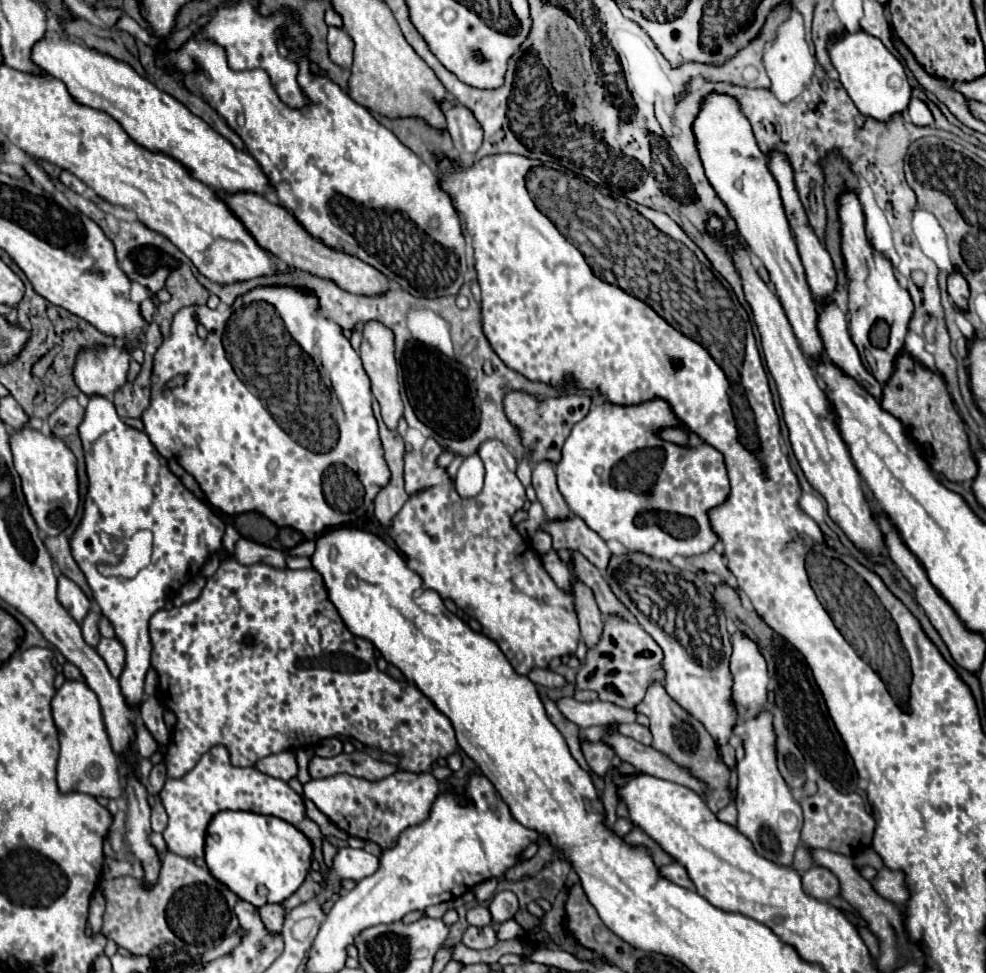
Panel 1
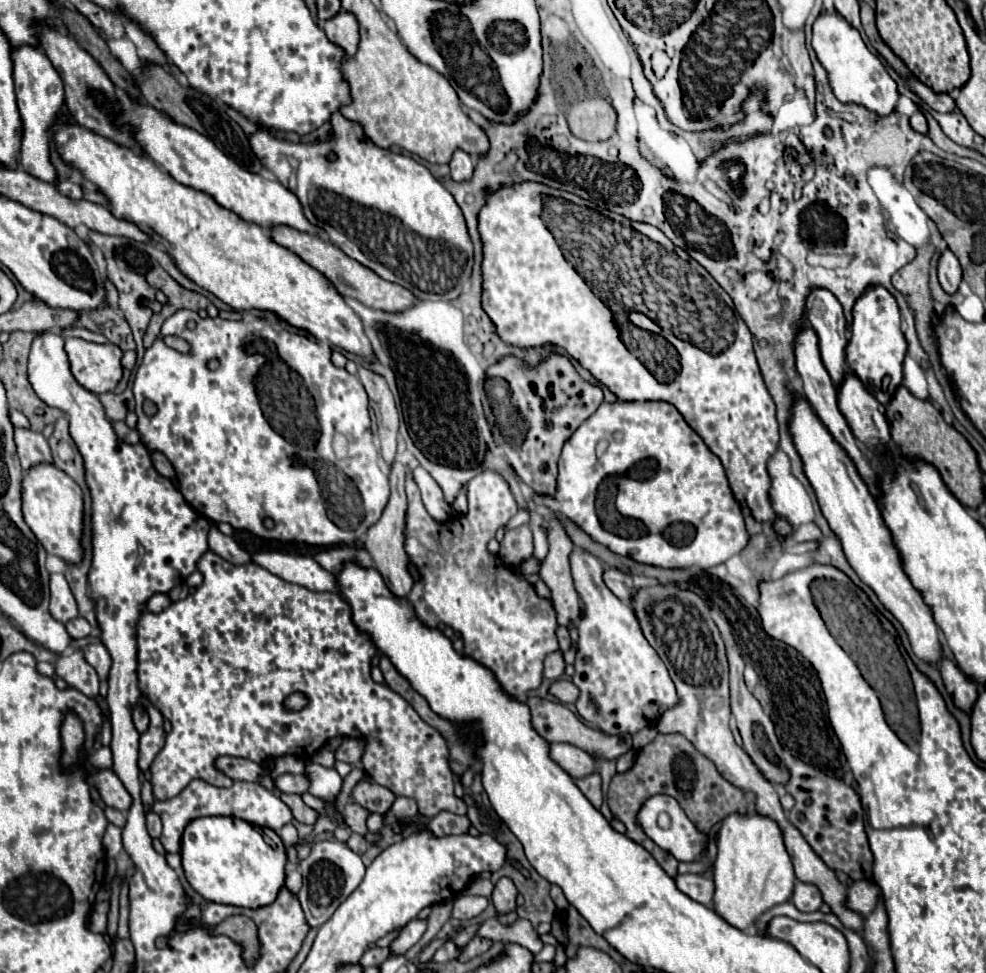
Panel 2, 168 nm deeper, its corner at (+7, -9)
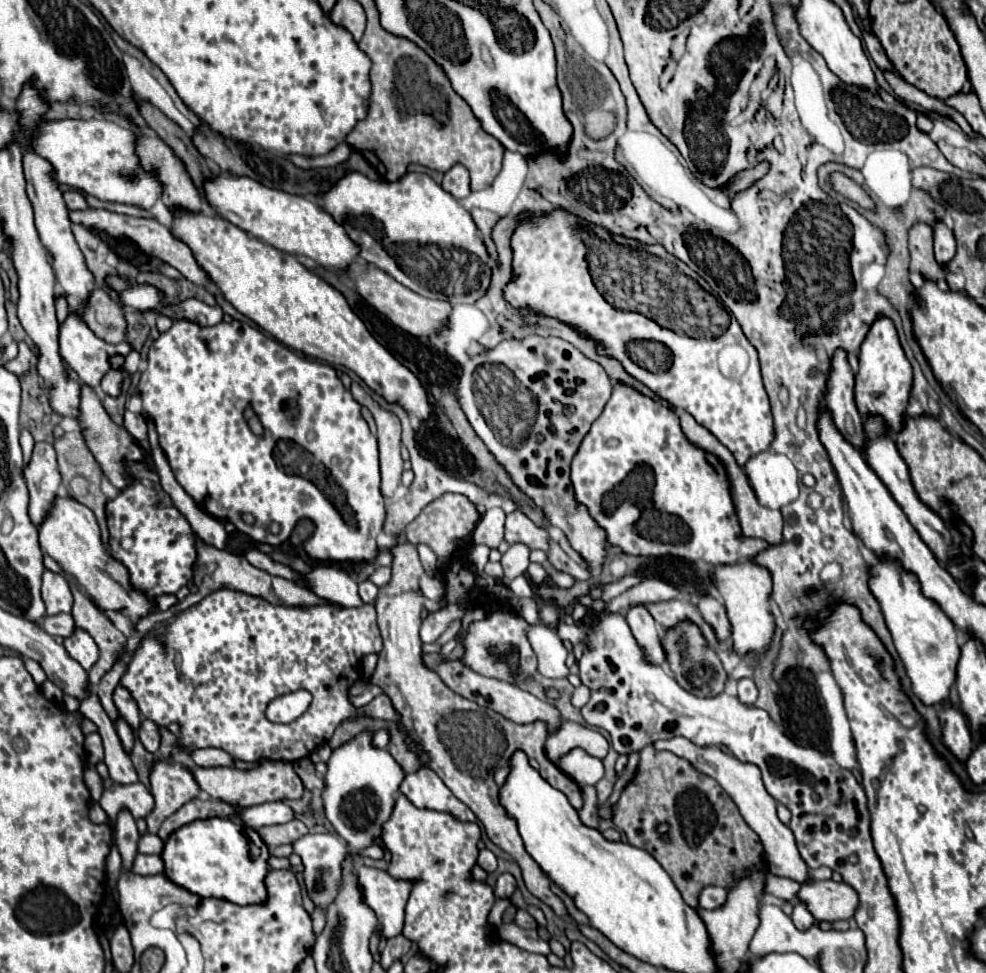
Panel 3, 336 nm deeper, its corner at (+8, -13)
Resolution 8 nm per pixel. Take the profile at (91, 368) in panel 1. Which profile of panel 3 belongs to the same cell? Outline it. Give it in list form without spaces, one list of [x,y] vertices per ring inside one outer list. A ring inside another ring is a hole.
[[[68,311],[68,317],[64,319],[64,323],[60,323],[58,341],[60,341],[60,357],[76,371],[78,379],[82,383],[90,385],[90,387],[98,387],[100,385],[100,379],[108,373],[108,369],[110,369],[108,357],[112,357],[112,353],[128,355],[132,351],[132,345],[128,341],[124,341],[120,345],[110,345],[110,343],[102,341],[100,337],[96,337],[76,311]]]

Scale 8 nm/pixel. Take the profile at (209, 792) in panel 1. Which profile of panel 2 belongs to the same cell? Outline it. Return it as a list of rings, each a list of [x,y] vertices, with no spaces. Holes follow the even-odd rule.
[[[193,779],[179,795],[167,801],[155,801],[153,811],[163,819],[163,833],[159,841],[163,843],[167,853],[181,853],[181,837],[185,827],[199,817],[209,817],[209,815],[229,815],[229,817],[239,817],[251,825],[259,827],[269,827],[273,831],[281,831],[281,827],[293,823],[291,809],[271,791],[267,791],[259,783],[243,783],[243,781],[233,781],[231,787],[215,787],[209,785],[203,779]]]

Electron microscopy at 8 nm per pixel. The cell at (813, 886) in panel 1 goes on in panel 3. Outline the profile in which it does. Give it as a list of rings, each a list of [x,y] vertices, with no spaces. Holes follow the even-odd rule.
[[[796,903],[794,905],[794,913],[792,913],[792,921],[800,931],[806,931],[808,927],[814,925],[814,917],[808,913],[808,909],[804,909],[804,905]]]

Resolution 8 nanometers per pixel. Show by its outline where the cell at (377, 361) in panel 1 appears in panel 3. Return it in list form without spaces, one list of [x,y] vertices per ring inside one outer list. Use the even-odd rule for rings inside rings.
[[[352,383],[352,397],[370,409],[378,427],[378,447],[380,447],[380,473],[382,473],[382,495],[392,497],[400,485],[400,475],[404,471],[404,461],[400,457],[400,421],[394,413],[382,409],[368,391],[358,383]]]

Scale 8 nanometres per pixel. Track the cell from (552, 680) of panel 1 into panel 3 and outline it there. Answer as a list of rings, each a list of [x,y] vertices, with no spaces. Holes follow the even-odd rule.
[[[580,685],[572,695],[572,705],[574,707],[584,707],[588,703],[588,699],[590,699],[590,689],[586,685]]]

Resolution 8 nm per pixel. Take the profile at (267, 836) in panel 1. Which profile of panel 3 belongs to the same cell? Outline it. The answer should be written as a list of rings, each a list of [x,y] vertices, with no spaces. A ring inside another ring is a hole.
[[[210,817],[182,825],[164,841],[160,857],[164,861],[164,875],[174,885],[194,895],[218,897],[236,905],[260,903],[266,897],[264,877],[268,873],[268,847],[260,841],[254,829],[246,827],[244,835],[244,827],[230,819]]]

